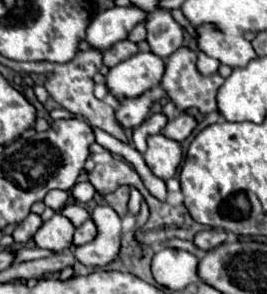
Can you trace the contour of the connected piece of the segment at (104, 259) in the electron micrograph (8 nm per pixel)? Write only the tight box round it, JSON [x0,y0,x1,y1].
[75,206,121,266]

